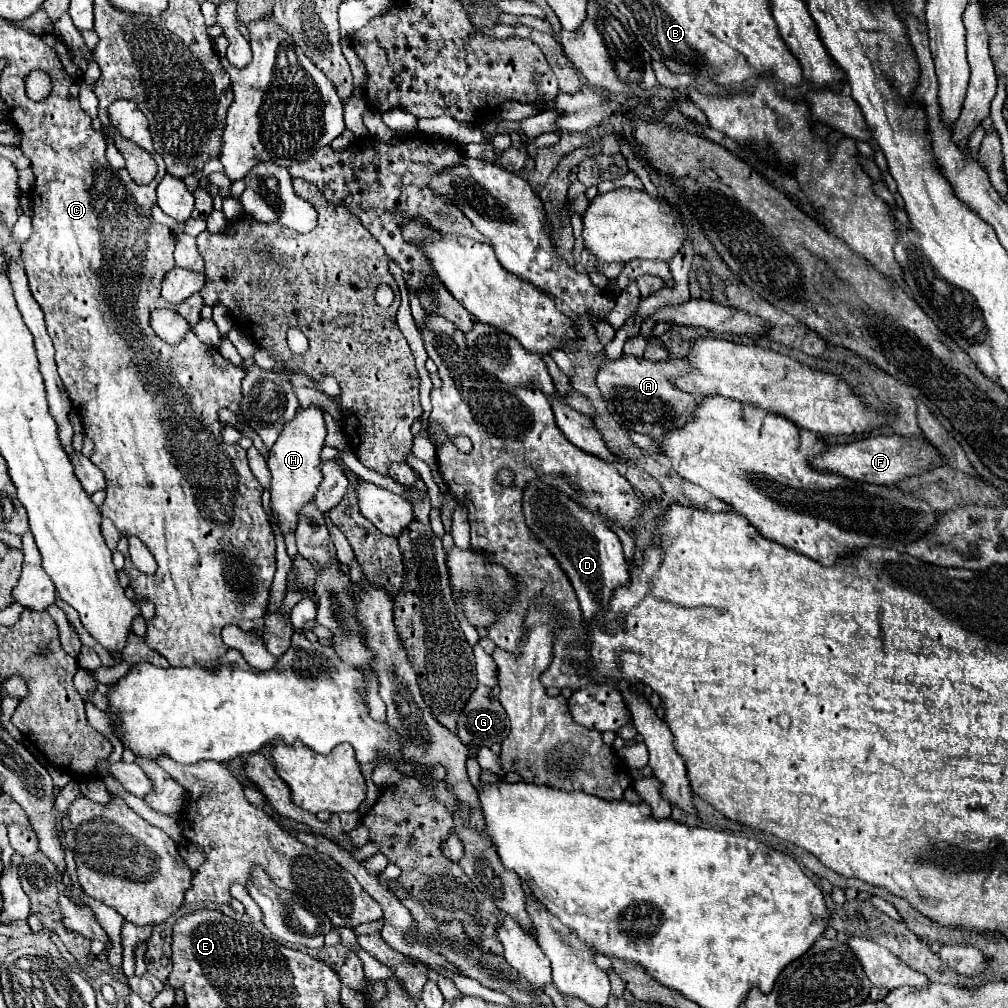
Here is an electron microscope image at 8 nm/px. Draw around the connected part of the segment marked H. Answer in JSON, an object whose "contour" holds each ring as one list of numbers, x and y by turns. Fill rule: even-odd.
{"contour":[[306,408,298,410,294,420,290,420,280,438,276,440,274,448,268,454,268,470,272,474,270,482,270,520,278,520,276,526,280,528,282,536,296,532,296,522,300,520,300,508,314,500,316,488,322,480,320,474,320,450,324,446,326,424,322,418,320,408]]}

